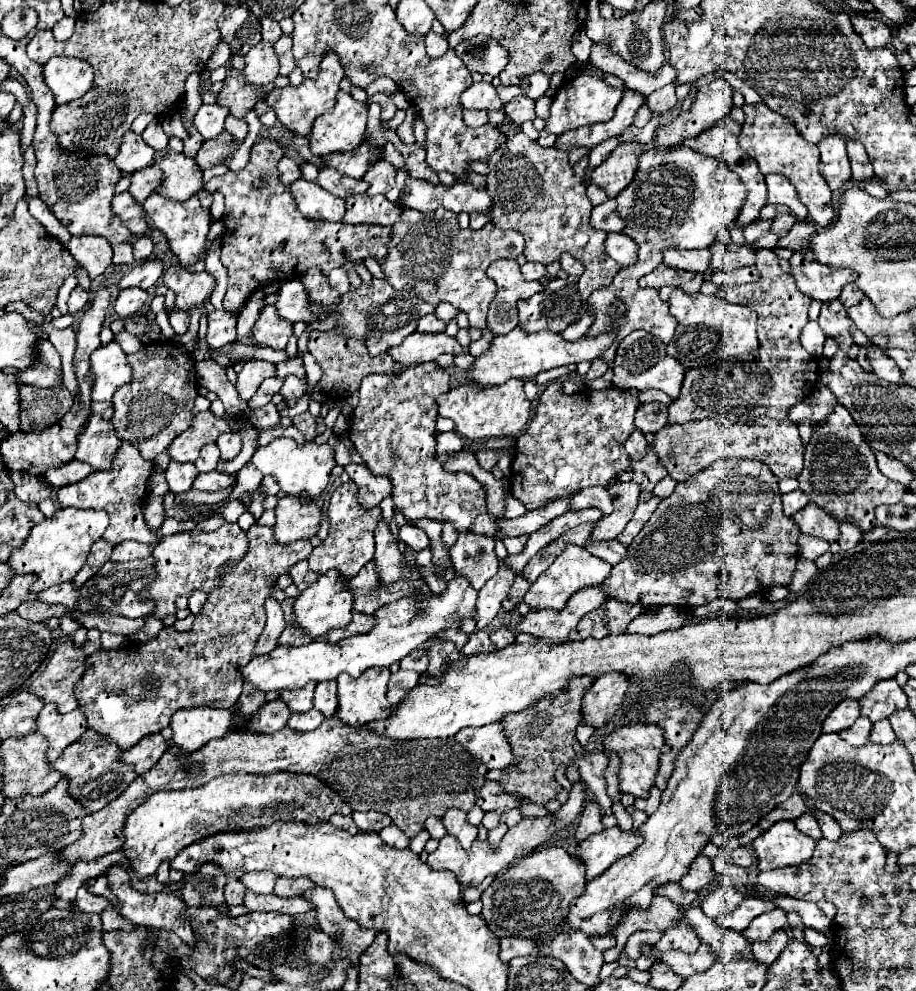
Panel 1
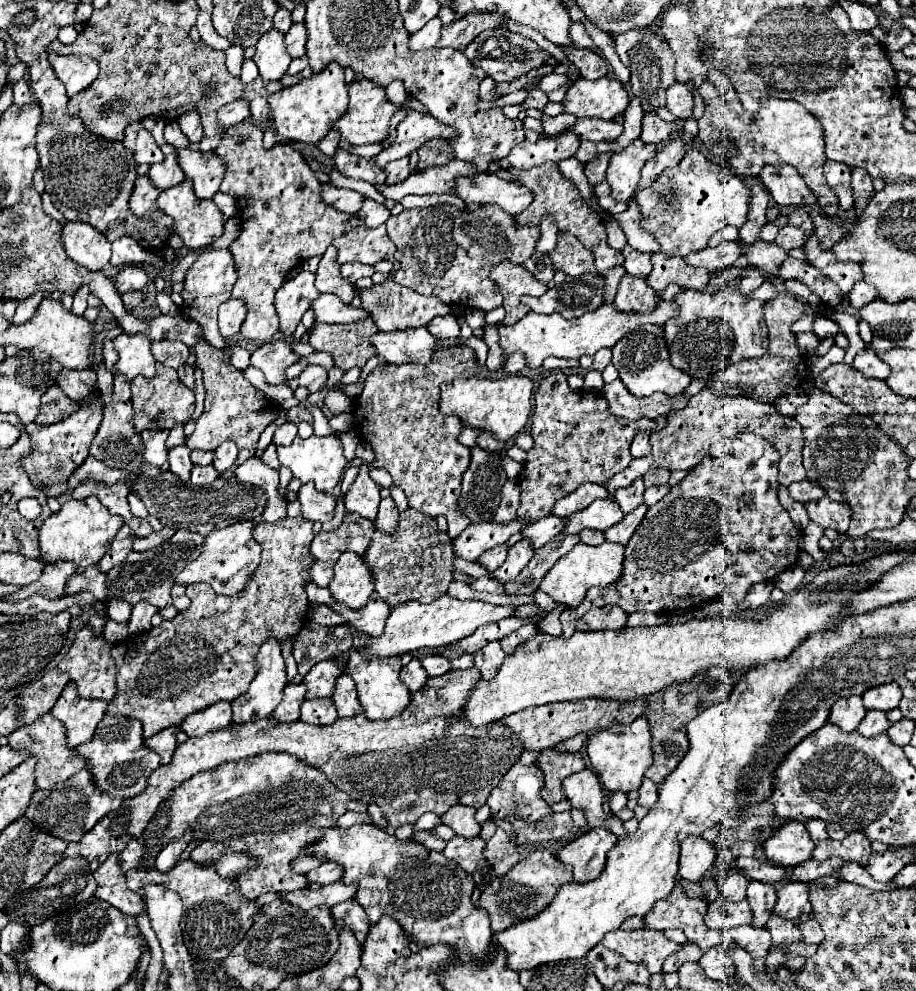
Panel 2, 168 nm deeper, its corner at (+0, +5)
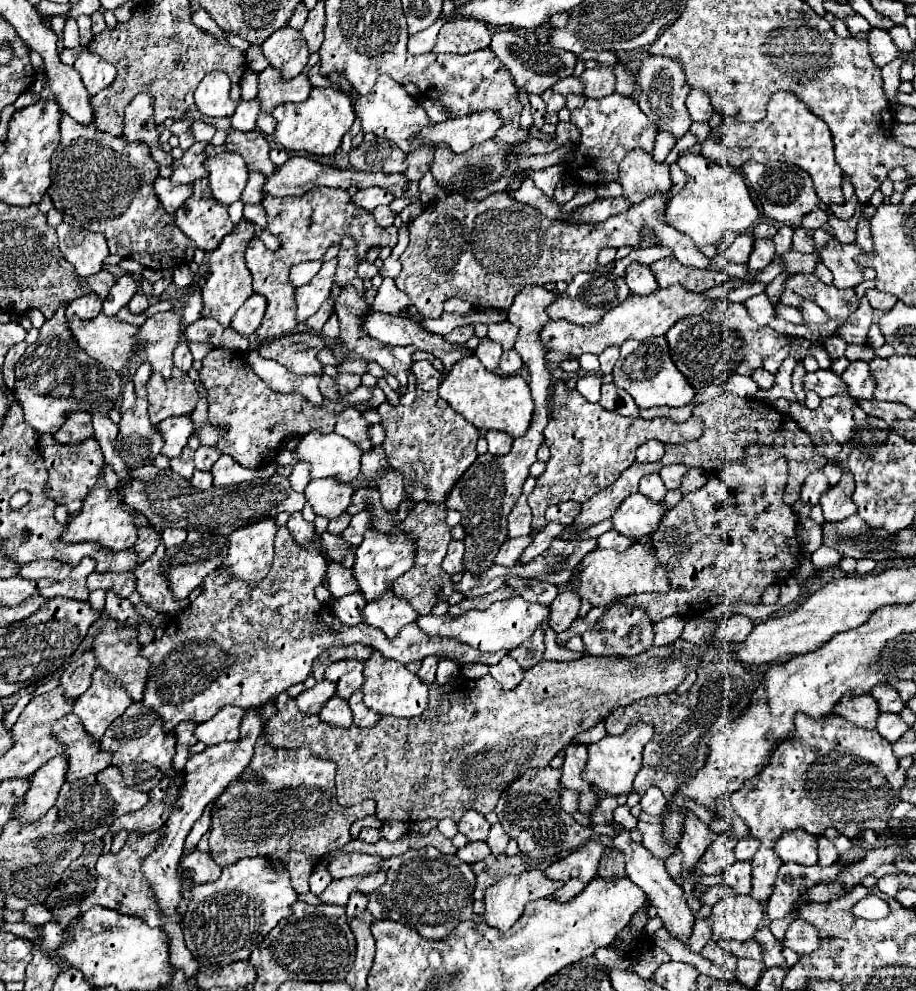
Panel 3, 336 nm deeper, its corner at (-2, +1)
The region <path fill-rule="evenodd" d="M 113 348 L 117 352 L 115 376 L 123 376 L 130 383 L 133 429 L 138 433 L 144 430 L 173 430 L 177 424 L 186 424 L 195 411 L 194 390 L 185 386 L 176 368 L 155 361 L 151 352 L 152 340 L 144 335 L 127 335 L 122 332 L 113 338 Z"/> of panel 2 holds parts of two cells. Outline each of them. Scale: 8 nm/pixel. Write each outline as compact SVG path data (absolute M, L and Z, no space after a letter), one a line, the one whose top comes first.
M122 332L113 338L113 348L117 352L115 376L123 376L130 382L132 378L153 378L156 374L155 357L151 352L152 340L144 335L127 335Z
M156 361L155 370L153 378L135 377L129 382L133 429L138 433L144 430L173 430L177 424L186 424L195 411L194 390L181 382L177 369Z

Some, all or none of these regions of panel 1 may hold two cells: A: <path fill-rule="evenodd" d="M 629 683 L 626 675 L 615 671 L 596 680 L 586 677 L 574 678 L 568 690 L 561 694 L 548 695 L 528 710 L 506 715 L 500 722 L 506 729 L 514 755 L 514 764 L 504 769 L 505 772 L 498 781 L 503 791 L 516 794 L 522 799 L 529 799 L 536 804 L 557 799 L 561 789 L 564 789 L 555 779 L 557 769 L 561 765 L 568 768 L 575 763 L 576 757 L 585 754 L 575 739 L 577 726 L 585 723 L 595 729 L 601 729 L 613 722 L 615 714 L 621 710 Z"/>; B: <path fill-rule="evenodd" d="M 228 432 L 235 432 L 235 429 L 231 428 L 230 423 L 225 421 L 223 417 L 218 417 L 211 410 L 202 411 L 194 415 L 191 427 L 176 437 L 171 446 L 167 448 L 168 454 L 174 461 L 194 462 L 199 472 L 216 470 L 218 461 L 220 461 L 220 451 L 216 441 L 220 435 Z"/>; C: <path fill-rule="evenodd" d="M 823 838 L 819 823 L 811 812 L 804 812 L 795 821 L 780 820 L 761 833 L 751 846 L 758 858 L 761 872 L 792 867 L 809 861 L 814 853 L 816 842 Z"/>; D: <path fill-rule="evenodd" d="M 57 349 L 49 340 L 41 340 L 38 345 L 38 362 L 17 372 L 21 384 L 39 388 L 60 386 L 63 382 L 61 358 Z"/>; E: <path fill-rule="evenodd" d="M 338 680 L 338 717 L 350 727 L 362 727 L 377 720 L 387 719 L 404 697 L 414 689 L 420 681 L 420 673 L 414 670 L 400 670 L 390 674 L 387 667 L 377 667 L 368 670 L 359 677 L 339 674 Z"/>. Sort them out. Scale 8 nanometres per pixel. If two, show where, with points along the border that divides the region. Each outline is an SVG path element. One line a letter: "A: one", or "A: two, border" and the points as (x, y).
A: two, border (594, 680), (586, 689), (581, 700), (580, 713), (582, 722)
B: two, border (215, 443), (209, 442), (205, 444), (200, 449), (194, 462)
C: two, border (794, 821), (794, 824), (802, 832), (816, 841)
D: one
E: two, border (390, 674), (387, 681), (386, 698), (395, 706)

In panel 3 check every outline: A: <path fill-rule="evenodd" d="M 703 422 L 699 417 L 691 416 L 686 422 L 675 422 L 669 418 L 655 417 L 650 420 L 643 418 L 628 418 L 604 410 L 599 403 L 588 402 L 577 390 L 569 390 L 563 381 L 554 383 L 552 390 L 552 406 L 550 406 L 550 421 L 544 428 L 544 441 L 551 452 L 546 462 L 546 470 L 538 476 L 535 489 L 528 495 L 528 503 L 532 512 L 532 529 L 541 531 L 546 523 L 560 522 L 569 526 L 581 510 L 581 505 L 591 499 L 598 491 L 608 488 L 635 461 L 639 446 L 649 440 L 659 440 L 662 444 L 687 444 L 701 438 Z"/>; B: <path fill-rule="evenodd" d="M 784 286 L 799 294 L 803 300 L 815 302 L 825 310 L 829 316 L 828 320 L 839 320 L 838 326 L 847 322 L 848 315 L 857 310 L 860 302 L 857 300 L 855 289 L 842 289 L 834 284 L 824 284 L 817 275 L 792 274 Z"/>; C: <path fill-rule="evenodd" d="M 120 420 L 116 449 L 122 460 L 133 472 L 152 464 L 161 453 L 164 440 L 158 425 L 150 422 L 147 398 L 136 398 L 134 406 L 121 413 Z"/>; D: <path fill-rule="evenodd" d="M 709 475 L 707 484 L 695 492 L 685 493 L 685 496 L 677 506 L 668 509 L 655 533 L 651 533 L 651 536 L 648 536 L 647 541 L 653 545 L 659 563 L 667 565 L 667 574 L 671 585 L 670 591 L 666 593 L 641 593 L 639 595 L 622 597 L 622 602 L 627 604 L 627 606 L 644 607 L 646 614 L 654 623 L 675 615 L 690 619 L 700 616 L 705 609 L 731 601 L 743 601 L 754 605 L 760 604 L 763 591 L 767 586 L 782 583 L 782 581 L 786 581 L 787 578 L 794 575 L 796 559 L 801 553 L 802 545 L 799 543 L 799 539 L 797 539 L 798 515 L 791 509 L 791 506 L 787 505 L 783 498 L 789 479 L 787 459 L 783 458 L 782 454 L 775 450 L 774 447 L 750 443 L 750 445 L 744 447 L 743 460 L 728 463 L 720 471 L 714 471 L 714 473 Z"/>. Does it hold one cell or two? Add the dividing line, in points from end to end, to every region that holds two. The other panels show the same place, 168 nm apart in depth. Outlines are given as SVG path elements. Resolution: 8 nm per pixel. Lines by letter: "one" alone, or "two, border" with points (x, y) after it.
A: two, border (580, 505), (572, 500), (565, 500), (551, 505), (544, 513), (543, 519), (546, 522)
B: one
C: one
D: one

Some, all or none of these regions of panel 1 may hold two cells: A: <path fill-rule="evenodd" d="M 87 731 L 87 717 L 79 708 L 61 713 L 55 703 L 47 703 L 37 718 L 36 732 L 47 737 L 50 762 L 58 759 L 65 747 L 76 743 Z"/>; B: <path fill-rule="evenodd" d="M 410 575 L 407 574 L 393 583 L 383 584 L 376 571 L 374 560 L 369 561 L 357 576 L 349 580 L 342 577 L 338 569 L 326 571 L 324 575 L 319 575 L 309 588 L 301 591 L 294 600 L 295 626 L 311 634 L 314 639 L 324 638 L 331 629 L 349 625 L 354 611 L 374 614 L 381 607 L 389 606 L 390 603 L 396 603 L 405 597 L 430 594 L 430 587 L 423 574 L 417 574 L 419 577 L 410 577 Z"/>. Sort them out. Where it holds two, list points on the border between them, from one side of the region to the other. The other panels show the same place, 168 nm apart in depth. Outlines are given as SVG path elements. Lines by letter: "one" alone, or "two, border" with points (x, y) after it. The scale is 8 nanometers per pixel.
A: one
B: two, border (348, 580), (348, 588), (354, 596), (354, 610)

